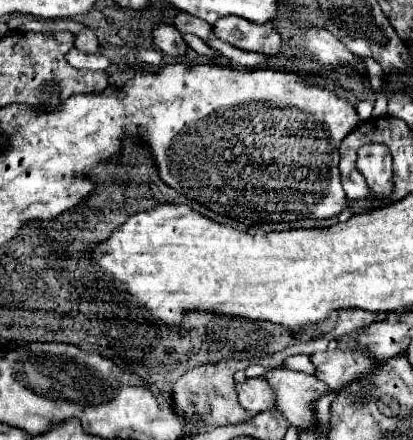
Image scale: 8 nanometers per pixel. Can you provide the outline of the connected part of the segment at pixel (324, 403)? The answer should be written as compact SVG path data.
M337 392L325 394L323 398L319 398L319 400L315 402L315 408L317 408L317 420L319 420L319 424L327 424L327 420L329 420L329 416L327 416L327 410L331 408L331 402L333 402L335 394L337 394Z

